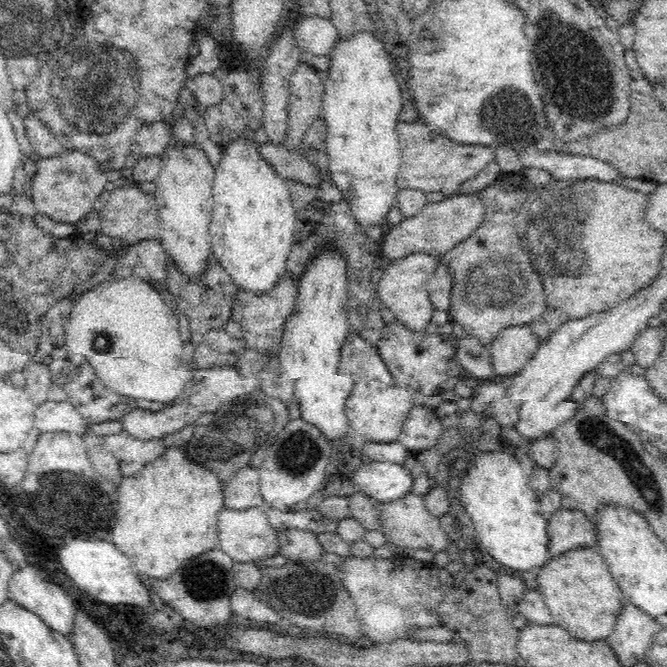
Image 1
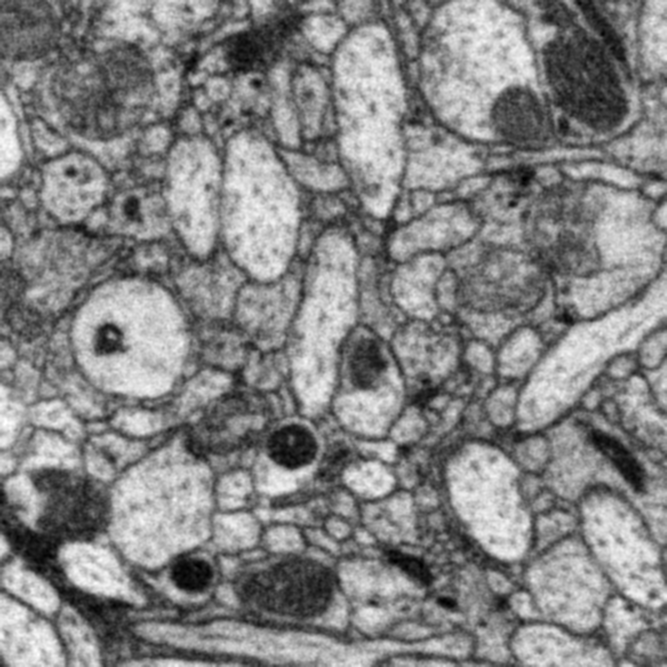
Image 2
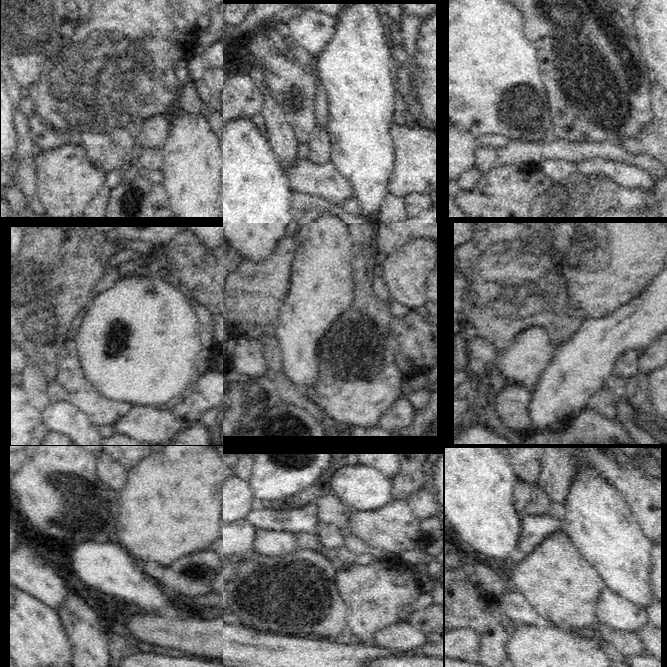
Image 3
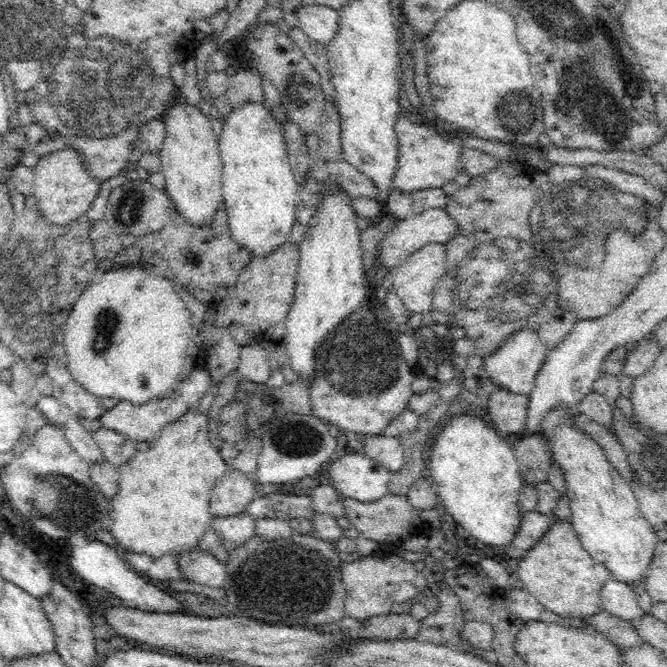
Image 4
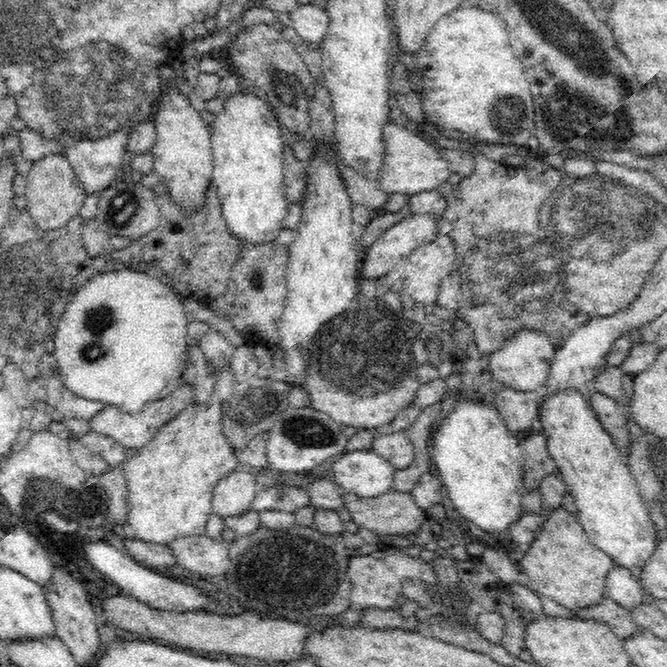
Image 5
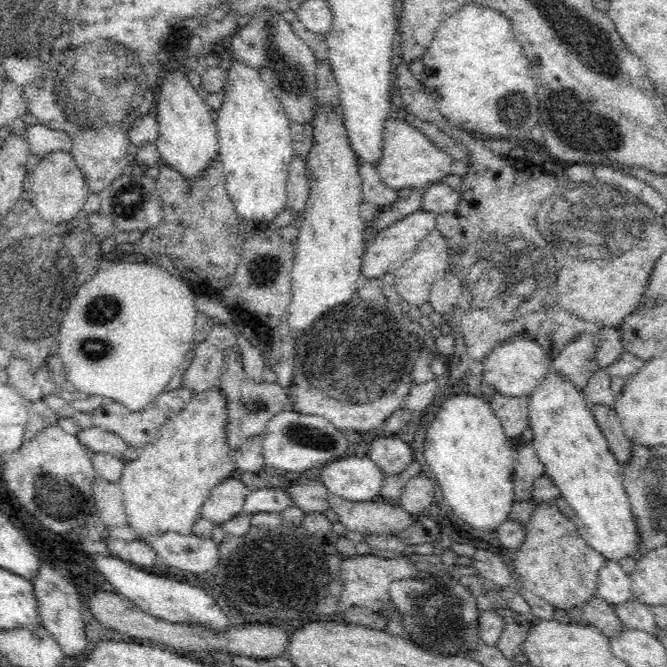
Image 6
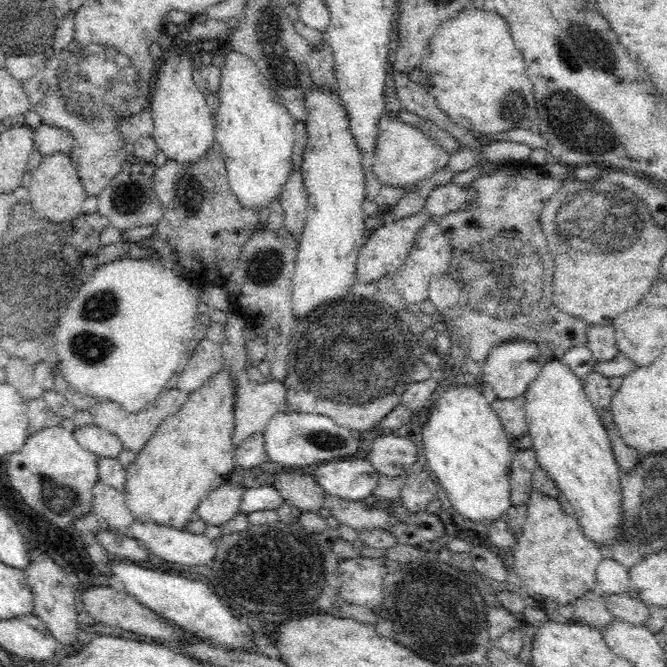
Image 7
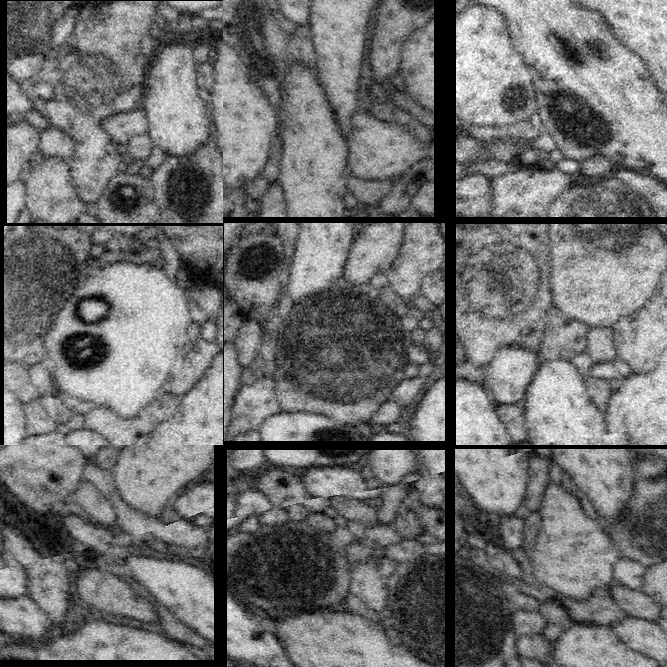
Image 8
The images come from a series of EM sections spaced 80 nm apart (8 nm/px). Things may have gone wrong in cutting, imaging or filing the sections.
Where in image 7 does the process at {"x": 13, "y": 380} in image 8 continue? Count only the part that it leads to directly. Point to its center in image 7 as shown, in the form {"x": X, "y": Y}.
{"x": 19, "y": 373}

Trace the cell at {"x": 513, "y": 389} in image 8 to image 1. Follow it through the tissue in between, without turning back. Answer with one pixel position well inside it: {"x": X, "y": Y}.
{"x": 513, "y": 348}

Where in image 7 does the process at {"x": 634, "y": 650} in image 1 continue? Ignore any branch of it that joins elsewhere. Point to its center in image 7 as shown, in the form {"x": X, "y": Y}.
{"x": 611, "y": 578}

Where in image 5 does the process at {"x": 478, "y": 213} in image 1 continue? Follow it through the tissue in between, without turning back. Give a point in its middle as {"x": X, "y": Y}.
{"x": 397, "y": 244}

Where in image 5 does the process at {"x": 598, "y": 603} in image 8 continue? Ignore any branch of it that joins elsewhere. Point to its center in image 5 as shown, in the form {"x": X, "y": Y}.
{"x": 618, "y": 617}

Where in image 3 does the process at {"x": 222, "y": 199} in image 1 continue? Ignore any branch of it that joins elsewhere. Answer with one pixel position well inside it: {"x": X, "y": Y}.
{"x": 252, "y": 200}

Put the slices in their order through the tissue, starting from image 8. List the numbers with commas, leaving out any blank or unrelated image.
8, 7, 6, 5, 4, 3, 2, 1

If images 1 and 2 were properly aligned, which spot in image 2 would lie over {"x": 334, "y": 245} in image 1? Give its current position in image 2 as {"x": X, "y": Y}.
{"x": 343, "y": 246}

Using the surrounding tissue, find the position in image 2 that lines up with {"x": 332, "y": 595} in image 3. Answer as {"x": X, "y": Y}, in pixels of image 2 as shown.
{"x": 334, "y": 587}

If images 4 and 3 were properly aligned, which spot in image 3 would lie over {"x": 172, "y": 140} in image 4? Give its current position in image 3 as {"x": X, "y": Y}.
{"x": 172, "y": 134}

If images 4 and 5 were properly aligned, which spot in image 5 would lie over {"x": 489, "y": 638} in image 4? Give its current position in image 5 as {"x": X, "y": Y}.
{"x": 496, "y": 633}

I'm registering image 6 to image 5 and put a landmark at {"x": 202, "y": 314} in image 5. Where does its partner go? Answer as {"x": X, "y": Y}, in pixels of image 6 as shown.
{"x": 209, "y": 309}

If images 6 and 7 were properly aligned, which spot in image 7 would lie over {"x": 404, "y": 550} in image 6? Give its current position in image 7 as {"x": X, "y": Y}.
{"x": 404, "y": 550}

